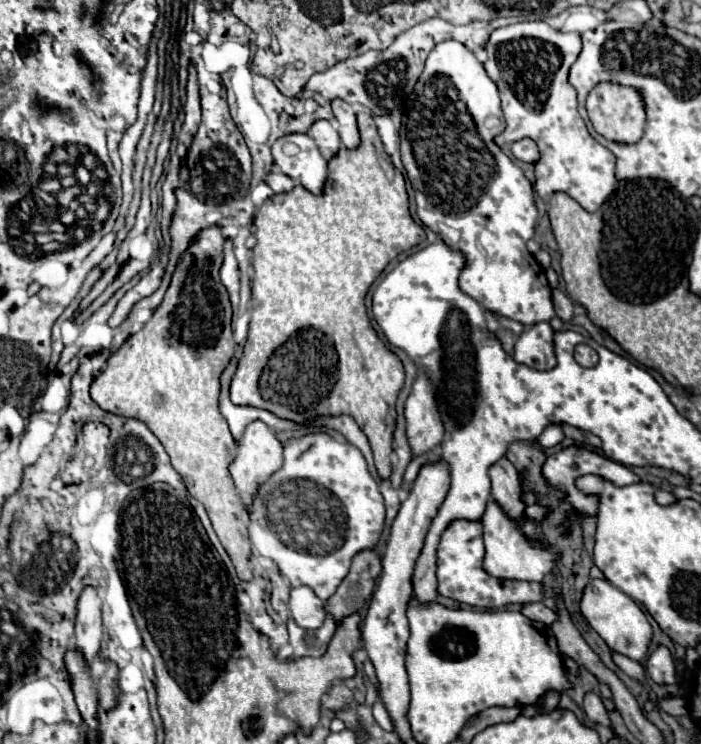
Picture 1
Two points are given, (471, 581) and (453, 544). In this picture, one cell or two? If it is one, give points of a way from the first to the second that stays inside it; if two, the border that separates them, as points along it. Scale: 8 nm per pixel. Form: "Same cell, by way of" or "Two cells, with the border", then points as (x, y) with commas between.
Same cell, by way of (461, 564)

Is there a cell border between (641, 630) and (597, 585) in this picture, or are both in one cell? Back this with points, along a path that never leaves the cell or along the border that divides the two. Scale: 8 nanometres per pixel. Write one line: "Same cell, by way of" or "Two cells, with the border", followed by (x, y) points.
Same cell, by way of (608, 598)

